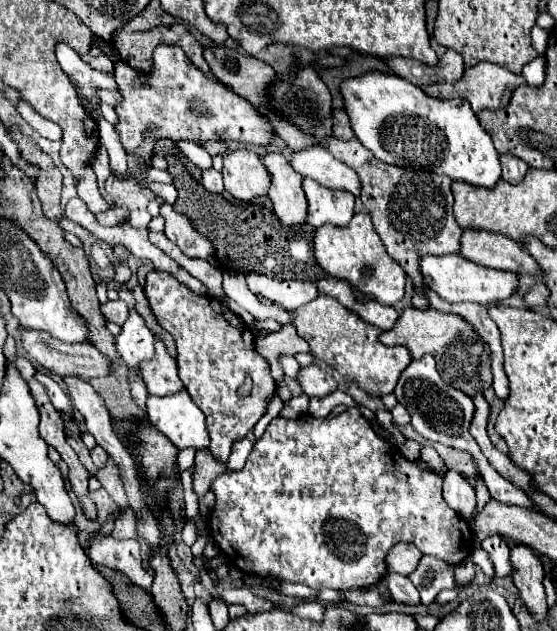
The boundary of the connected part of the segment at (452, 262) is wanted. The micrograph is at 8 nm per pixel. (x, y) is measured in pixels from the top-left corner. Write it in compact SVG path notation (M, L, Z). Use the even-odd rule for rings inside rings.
M461 254L423 256L421 258L421 270L423 270L427 286L451 304L475 302L475 304L489 306L489 304L497 304L501 300L507 300L519 288L519 276L517 274L507 272L507 270L495 270L495 268L485 268L479 264L473 264L467 258L463 258Z

